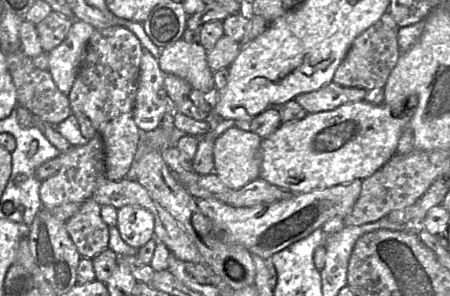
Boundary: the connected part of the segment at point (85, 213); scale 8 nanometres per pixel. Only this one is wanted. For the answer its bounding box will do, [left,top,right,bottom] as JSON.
[65,197,109,259]

